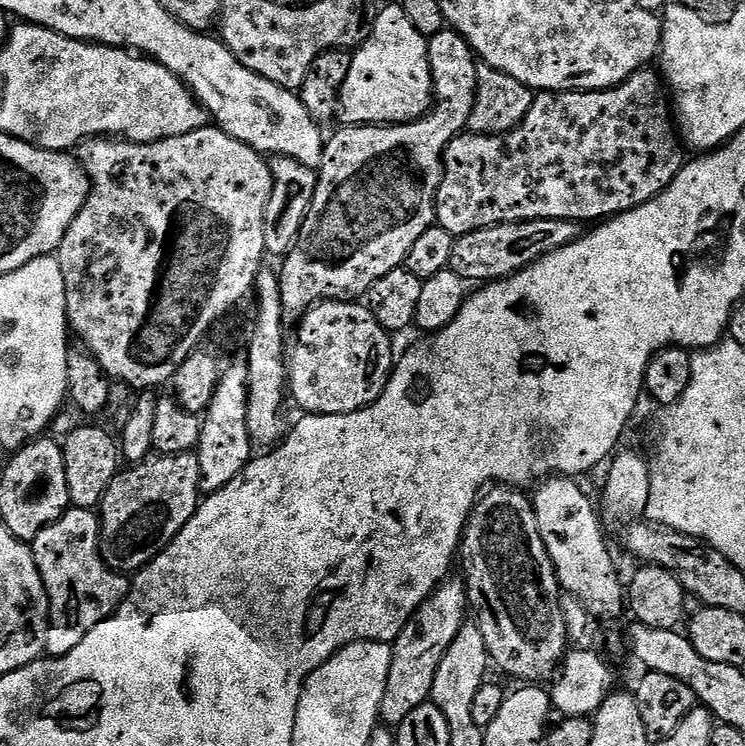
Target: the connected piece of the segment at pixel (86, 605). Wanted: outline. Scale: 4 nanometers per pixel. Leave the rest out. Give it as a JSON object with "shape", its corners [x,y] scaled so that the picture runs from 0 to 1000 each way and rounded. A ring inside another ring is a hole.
{"shape":[[[93,680],[90,686],[78,694],[78,700],[67,700],[51,716],[51,721],[40,725],[43,747],[51,759],[51,769],[62,786],[64,798],[64,854],[62,874],[66,881],[87,879],[142,828],[148,828],[158,818],[158,812],[169,800],[174,777],[165,767],[149,761],[134,741],[134,694],[125,682]]]}

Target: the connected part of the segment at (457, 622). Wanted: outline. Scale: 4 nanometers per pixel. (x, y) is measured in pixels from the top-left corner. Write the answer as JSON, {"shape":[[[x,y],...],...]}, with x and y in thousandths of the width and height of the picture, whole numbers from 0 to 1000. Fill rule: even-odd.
{"shape":[[[603,775],[580,792],[577,802],[572,802],[572,807],[566,807],[566,812],[561,812],[558,822],[545,834],[540,850],[534,850],[534,855],[525,859],[523,909],[518,909],[518,925],[513,930],[510,942],[510,965],[522,977],[536,976],[540,968],[545,968],[545,962],[550,962],[550,957],[556,957],[556,952],[561,952],[561,946],[573,944],[581,937],[583,924],[587,921],[587,918],[584,920],[585,905],[589,903],[591,894],[595,893],[596,883],[601,879],[601,873],[608,873],[615,850],[626,834],[627,826],[623,824],[627,820],[630,824],[631,811],[624,779]]]}

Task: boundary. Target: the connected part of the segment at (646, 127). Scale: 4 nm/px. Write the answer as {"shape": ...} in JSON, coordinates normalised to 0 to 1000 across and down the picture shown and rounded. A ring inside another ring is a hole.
{"shape":[[[874,90],[860,91],[830,115],[796,123],[719,123],[706,158],[695,170],[686,172],[685,176],[675,177],[671,182],[648,182],[630,176],[611,182],[596,202],[596,232],[585,261],[585,300],[599,307],[605,316],[613,318],[631,314],[636,308],[647,308],[652,303],[706,298],[707,295],[809,298],[840,282],[851,282],[856,276],[872,271],[883,260],[889,260],[894,255],[894,249],[899,249],[899,244],[905,244],[905,239],[918,224],[921,208],[918,209],[919,200],[915,197],[915,188],[910,181],[909,168],[905,165],[905,150],[899,143],[899,129],[894,122],[894,114],[887,98],[875,95]]]}

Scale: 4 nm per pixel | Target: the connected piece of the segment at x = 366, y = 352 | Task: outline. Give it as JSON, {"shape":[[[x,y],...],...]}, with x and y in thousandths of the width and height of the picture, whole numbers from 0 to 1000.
{"shape":[[[431,402],[419,409],[400,430],[403,441],[397,457],[391,457],[384,472],[387,491],[385,524],[397,535],[397,542],[408,555],[470,555],[501,542],[515,525],[518,512],[526,504],[529,472],[528,452],[502,426],[499,417],[483,405],[464,402]]]}

